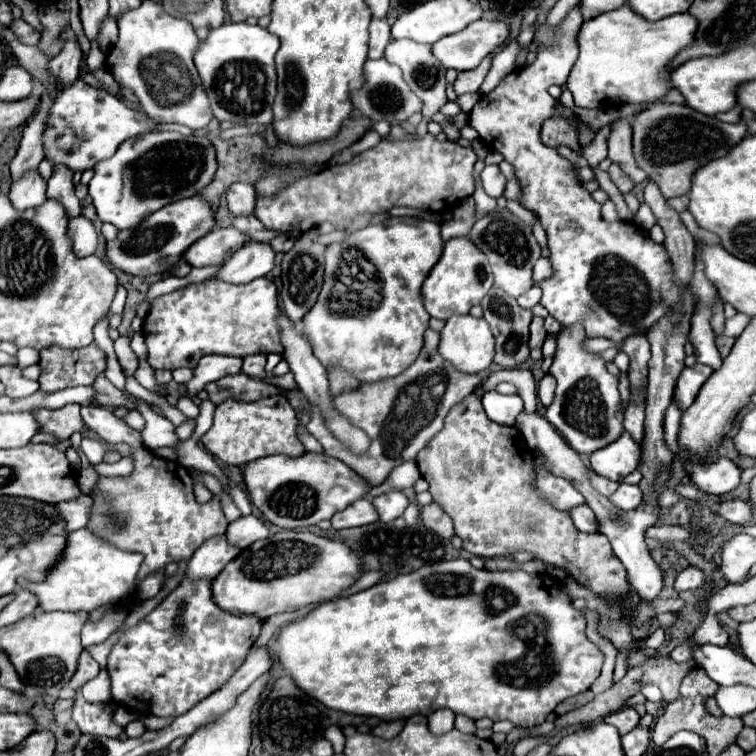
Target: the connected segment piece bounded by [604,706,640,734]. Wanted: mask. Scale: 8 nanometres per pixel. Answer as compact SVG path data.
M626 706L626 708L620 708L618 712L612 712L612 714L608 714L608 716L604 718L604 722L616 726L620 734L630 732L630 730L638 724L638 720L640 720L638 712L636 712L634 708L628 708L628 706Z

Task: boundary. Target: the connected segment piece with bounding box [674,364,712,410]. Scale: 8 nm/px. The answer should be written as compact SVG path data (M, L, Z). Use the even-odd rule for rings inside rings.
M694 364L692 368L682 370L674 388L674 398L682 410L686 410L694 402L698 390L702 388L702 384L708 380L710 374L712 374L712 368L704 364Z

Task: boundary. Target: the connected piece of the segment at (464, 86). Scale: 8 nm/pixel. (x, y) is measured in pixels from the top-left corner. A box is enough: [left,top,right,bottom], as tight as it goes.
[454,56,492,96]

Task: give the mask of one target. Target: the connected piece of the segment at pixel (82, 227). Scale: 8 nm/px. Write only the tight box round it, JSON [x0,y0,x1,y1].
[68,216,98,256]

